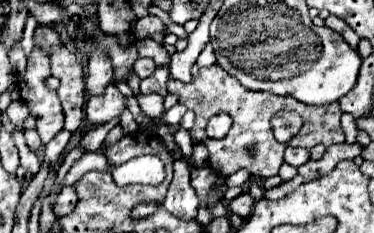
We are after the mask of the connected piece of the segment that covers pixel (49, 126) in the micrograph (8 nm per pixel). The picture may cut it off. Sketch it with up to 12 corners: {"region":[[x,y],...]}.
{"region":[[30,52],[16,88],[36,118],[42,144],[64,128],[58,94],[46,86],[50,56]]}

